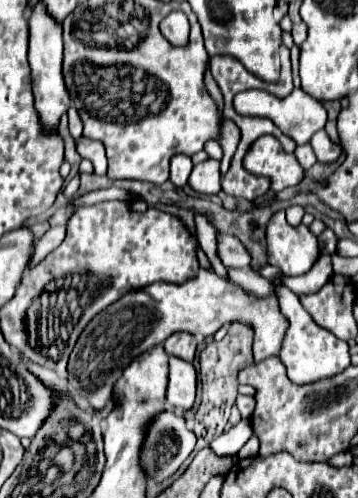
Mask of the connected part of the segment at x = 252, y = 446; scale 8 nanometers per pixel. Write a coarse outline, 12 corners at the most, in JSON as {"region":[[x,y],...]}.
{"region":[[255,435],[237,454],[244,459],[258,455],[260,442]]}

